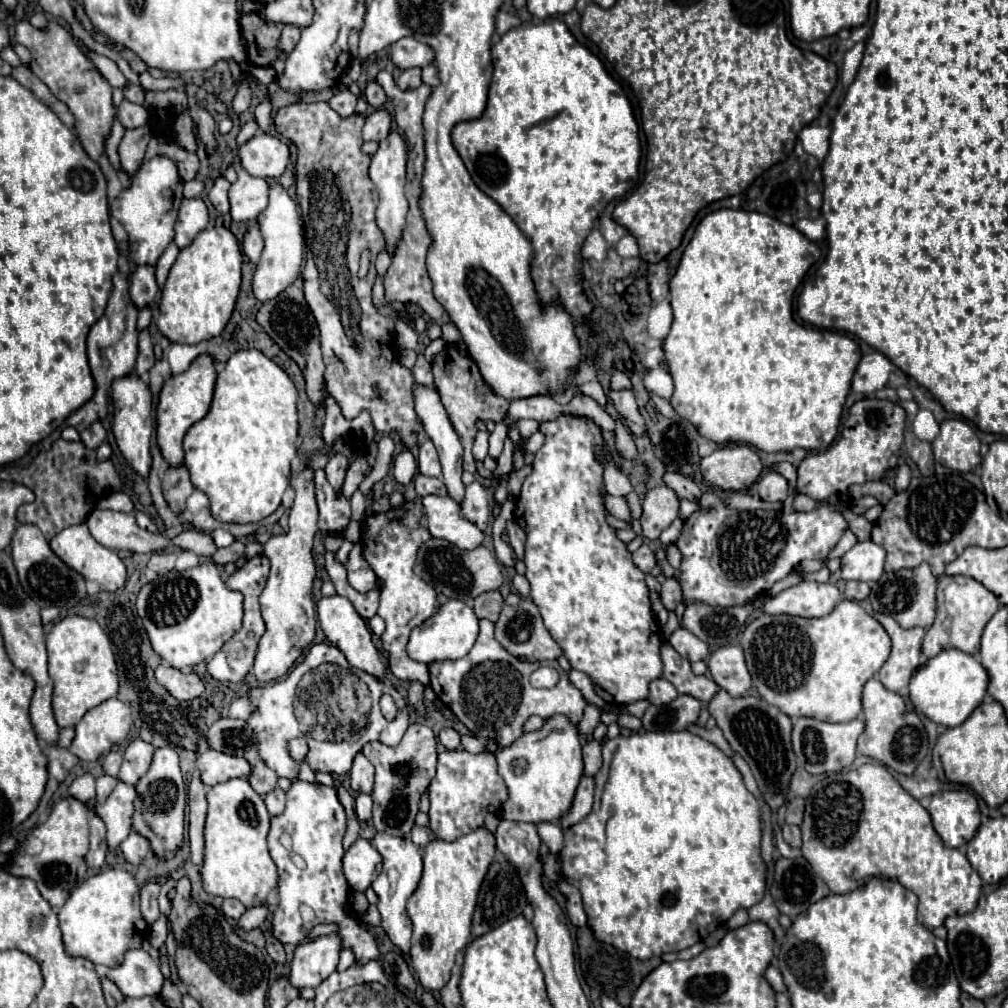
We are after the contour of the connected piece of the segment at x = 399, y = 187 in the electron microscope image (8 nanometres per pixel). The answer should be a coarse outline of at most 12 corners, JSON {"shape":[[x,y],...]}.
{"shape":[[391,130],[371,156],[379,192],[377,224],[393,254],[407,198],[407,150]]}

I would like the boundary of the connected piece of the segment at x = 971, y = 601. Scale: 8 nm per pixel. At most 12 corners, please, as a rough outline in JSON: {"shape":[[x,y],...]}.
{"shape":[[941,576],[925,658],[979,656],[997,596],[969,576]]}

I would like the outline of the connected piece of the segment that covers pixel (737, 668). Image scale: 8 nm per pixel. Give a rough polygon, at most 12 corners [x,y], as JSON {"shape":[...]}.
{"shape":[[741,646],[709,656],[709,672],[733,698],[745,696],[751,676]]}

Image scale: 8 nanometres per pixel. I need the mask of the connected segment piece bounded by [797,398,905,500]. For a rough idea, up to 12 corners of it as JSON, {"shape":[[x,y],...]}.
{"shape":[[863,398],[797,492],[827,500],[895,468],[905,410]]}

